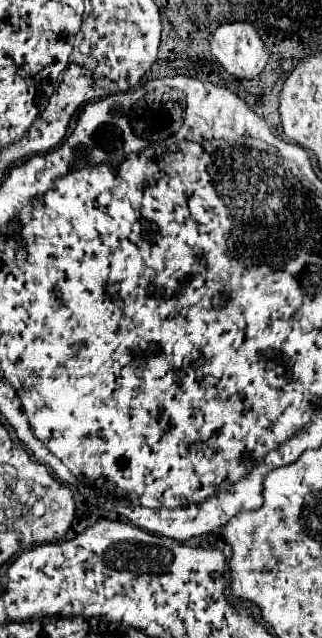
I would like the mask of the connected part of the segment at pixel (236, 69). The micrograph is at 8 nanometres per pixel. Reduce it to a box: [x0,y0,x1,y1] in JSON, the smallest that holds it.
[210,21,266,79]

